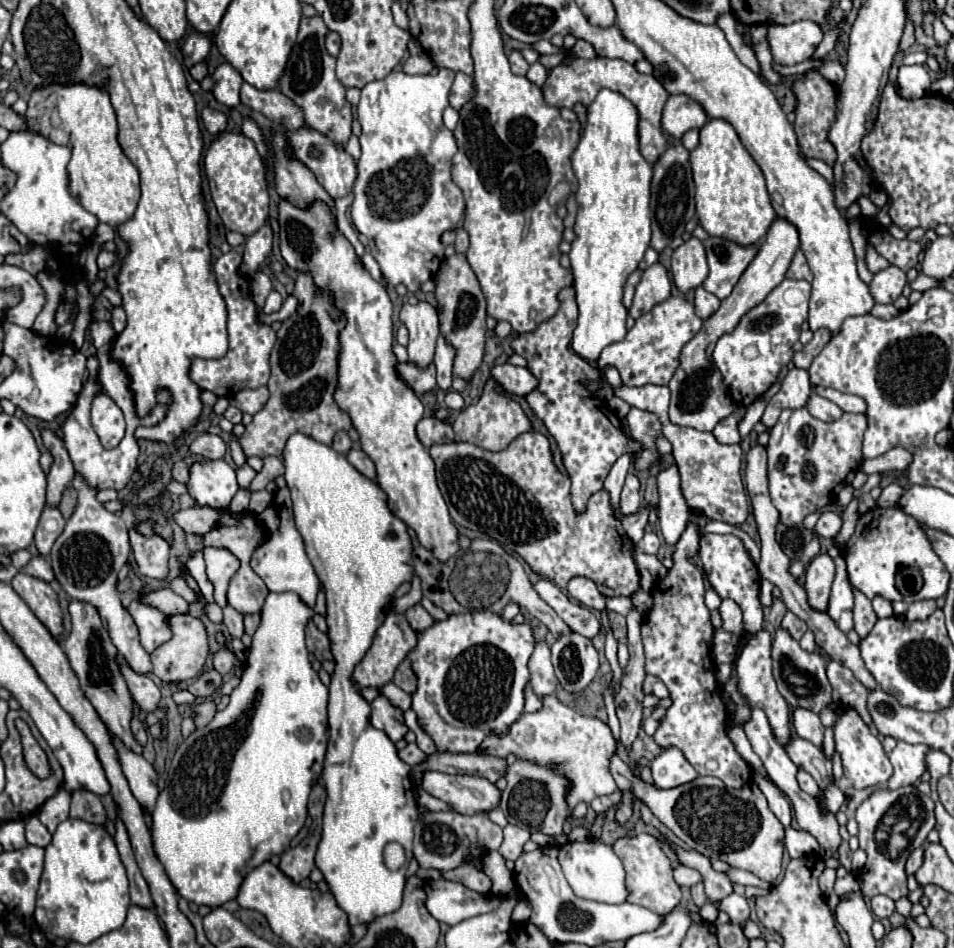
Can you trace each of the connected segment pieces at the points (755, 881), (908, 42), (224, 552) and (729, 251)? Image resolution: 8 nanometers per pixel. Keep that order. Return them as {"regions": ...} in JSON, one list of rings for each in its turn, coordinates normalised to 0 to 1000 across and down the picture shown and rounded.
{"regions":[[[[764,916],[762,920],[760,920],[762,924],[764,924],[764,928],[766,930],[770,930],[770,932],[779,932],[779,935],[798,935],[798,937],[808,937],[804,930],[800,930],[800,928],[796,928],[796,926],[791,926],[787,920],[783,920],[783,918],[775,918],[775,916]]],[[[951,21],[949,32],[947,32],[947,38],[944,38],[944,44],[942,44],[942,55],[947,55],[947,53],[951,53],[953,49],[957,49],[957,44],[959,44],[959,32],[957,32],[957,23],[955,23],[955,21]]],[[[215,578],[215,595],[217,595],[217,608],[225,618],[225,635],[234,641],[238,639],[238,618],[240,612],[251,601],[251,589],[242,584],[238,578]]],[[[743,251],[739,253],[739,264],[743,274],[743,289],[735,302],[758,316],[766,310],[775,291],[789,274],[794,259],[779,262],[760,251]]]]}

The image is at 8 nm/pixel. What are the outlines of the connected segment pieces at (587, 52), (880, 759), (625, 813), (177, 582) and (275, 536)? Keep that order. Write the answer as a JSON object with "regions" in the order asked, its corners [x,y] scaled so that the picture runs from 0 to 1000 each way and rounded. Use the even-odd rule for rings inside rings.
{"regions":[[[[605,42],[605,46],[601,49],[601,57],[609,59],[609,61],[624,61],[626,59],[622,49],[617,44],[613,44],[613,42]]],[[[894,747],[882,749],[879,759],[875,762],[875,787],[884,800],[886,819],[894,825],[896,831],[928,827],[932,823],[932,819],[936,816],[936,808],[934,808],[923,783],[911,772],[909,764],[903,759],[903,755]]],[[[653,835],[653,846],[651,846],[651,850],[649,850],[649,854],[647,854],[647,867],[657,867],[659,863],[661,863],[661,846],[664,846],[664,842],[661,842],[661,838],[657,838],[657,835]]],[[[183,610],[183,612],[179,612],[177,620],[179,620],[183,627],[192,629],[196,635],[204,635],[204,633],[206,633],[206,631],[204,631],[204,627],[202,627],[202,622],[194,616],[194,612],[192,612],[192,610]]],[[[297,515],[297,517],[290,517],[290,521],[286,523],[286,534],[292,542],[292,557],[290,561],[282,563],[280,572],[274,574],[265,589],[263,589],[263,599],[276,610],[276,614],[280,616],[280,620],[284,624],[309,624],[318,631],[318,635],[322,635],[324,639],[330,639],[330,629],[336,620],[336,614],[322,589],[322,582],[320,582],[320,576],[318,576],[318,568],[316,563],[311,561],[309,557],[309,551],[307,551],[307,536],[305,536],[305,523],[303,523],[303,517]]]]}

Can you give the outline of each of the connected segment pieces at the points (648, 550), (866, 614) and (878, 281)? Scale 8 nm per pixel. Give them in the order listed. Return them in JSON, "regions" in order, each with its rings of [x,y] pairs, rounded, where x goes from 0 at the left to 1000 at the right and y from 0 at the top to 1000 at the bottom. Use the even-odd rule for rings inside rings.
{"regions":[[[[678,561],[670,572],[668,572],[668,578],[676,584],[689,584],[691,580],[691,568],[687,561]]],[[[894,620],[894,627],[896,627],[896,641],[894,641],[894,648],[896,648],[896,667],[903,673],[907,673],[913,667],[913,662],[917,660],[919,650],[917,650],[917,646],[913,641],[913,633],[907,627],[903,627],[898,620]]],[[[932,281],[915,291],[911,306],[919,321],[934,321],[944,312],[949,300],[951,300],[949,287],[942,285],[940,281]]]]}

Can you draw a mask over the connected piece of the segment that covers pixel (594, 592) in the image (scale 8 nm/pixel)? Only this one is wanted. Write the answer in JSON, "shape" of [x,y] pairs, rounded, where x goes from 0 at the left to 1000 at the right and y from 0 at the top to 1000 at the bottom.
{"shape":[[[603,608],[596,612],[594,624],[605,631],[611,639],[622,641],[622,643],[634,643],[634,629],[626,622],[624,614],[613,610],[613,608]]]}

